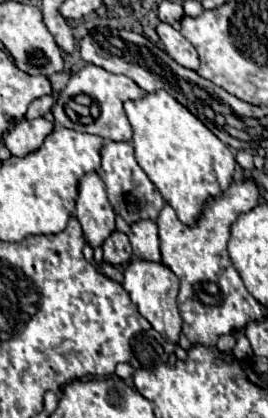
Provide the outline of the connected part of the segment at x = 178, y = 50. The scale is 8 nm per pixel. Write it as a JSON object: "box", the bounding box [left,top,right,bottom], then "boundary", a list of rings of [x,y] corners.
{"box":[155,22,199,70],"boundary":[[[159,22],[155,30],[161,36],[161,40],[163,40],[165,48],[167,48],[167,54],[177,64],[181,64],[183,68],[193,68],[193,70],[199,68],[199,58],[197,58],[195,48],[181,32],[177,32],[171,24],[165,24],[165,22]]]}

